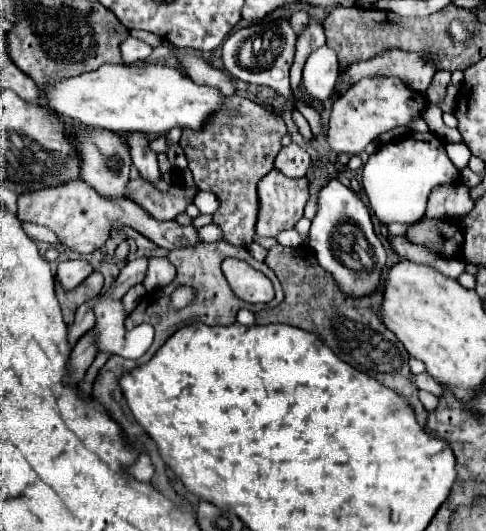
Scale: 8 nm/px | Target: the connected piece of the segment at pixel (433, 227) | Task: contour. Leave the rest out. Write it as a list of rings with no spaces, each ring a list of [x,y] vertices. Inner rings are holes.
[[[424,216],[420,222],[408,226],[404,234],[412,244],[426,246],[436,256],[462,254],[462,226],[448,226],[442,220]]]

